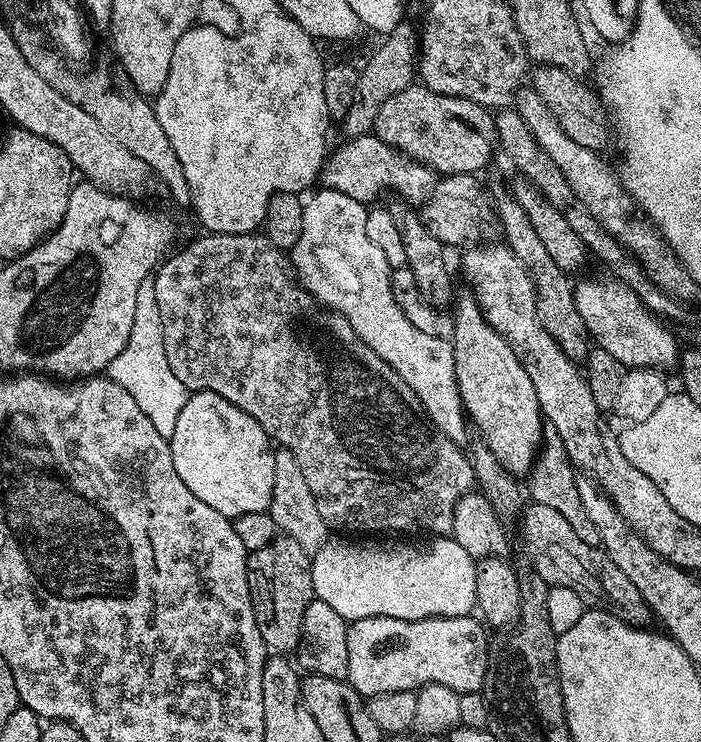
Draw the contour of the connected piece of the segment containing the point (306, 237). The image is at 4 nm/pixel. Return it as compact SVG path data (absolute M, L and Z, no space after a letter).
M324 188L319 191L307 197L302 214L302 235L290 250L296 279L319 304L344 315L362 342L414 390L438 431L455 444L467 445L470 424L454 374L451 339L444 337L443 340L440 334L422 334L422 330L402 314L398 302L394 302L393 268L386 262L386 254L382 254L366 234L366 205L346 198L346 194L338 194L338 190Z

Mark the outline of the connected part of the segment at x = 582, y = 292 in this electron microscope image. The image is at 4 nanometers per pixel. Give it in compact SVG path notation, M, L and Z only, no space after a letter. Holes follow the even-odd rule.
M576 280L576 309L586 322L586 330L595 347L606 350L625 369L675 369L682 351L676 345L676 336L661 317L656 316L621 280ZM668 327L668 328L667 328Z

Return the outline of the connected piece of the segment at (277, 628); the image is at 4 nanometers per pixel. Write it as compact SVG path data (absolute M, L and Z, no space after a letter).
M280 534L270 546L248 553L248 585L262 642L272 654L292 654L302 638L302 618L314 598L312 556L294 538Z

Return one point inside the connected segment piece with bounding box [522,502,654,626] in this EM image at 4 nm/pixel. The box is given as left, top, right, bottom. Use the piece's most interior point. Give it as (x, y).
(562, 558)

